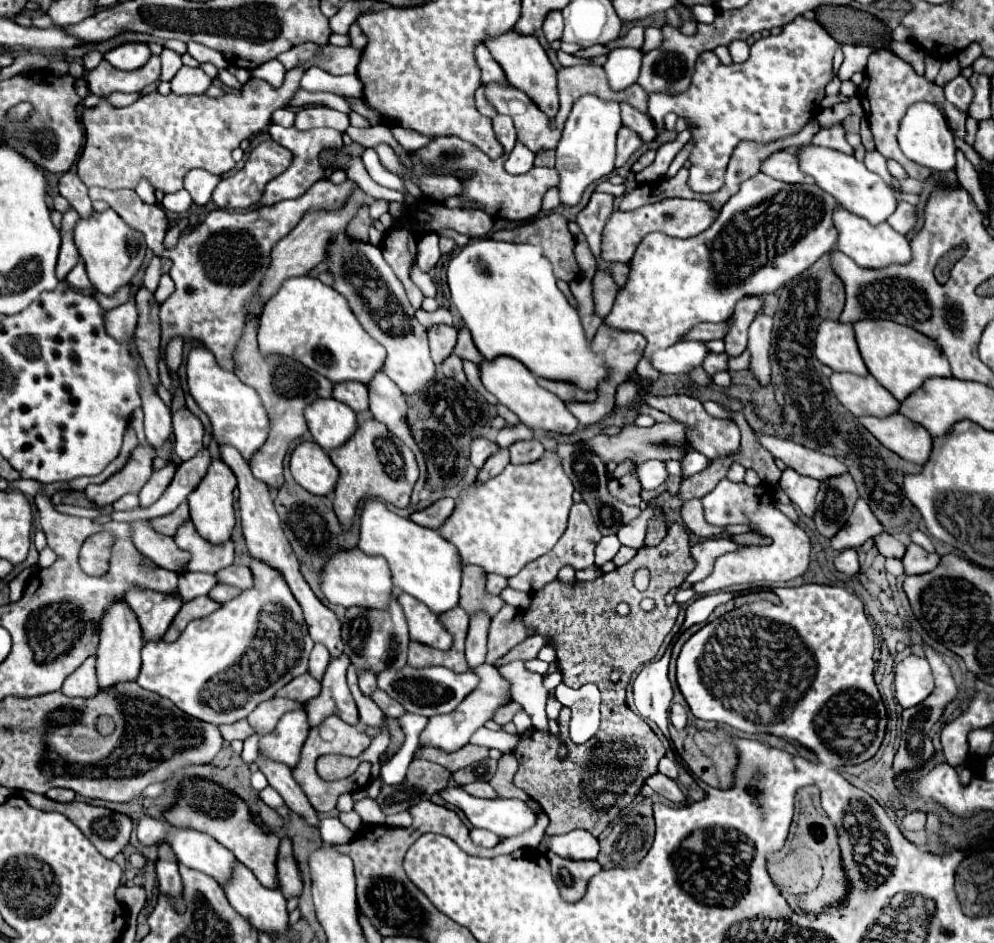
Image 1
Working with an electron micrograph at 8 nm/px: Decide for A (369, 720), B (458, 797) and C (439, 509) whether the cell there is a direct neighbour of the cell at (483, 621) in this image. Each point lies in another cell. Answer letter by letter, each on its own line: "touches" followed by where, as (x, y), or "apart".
A: apart
B: apart
C: apart

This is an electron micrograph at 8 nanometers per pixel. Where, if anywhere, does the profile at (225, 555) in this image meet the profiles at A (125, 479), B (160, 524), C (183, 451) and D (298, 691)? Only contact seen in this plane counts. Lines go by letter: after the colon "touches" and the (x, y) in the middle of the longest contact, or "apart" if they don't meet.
A: apart
B: touches (179, 527)
C: apart
D: apart

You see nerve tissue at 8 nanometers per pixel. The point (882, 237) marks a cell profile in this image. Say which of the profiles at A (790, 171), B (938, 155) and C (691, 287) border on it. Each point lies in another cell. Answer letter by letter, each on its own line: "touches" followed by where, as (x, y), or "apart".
A: apart
B: apart
C: touches (835, 226)

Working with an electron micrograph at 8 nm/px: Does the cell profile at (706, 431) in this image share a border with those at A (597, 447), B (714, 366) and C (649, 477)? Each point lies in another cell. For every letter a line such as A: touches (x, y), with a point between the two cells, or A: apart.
A: touches (686, 430)
B: apart
C: apart

